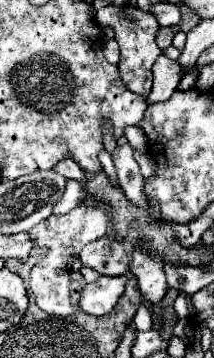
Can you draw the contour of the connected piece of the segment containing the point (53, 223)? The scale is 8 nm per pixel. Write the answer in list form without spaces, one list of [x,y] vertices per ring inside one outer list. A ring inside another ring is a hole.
[[[85,203],[85,205],[75,207],[67,215],[61,215],[61,217],[51,215],[43,223],[35,225],[29,231],[33,245],[47,249],[47,255],[31,269],[31,279],[29,279],[31,293],[33,293],[35,303],[41,311],[51,313],[51,315],[59,315],[59,317],[71,315],[73,305],[71,305],[71,293],[69,293],[70,263],[79,257],[81,249],[87,243],[103,237],[107,233],[107,227],[109,227],[107,209],[103,205],[97,205],[97,203]]]

